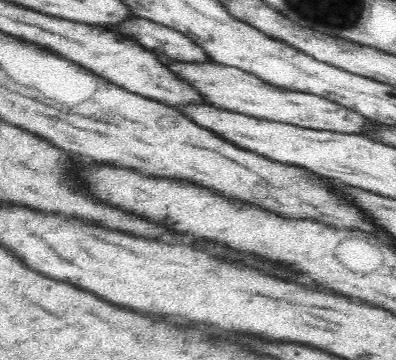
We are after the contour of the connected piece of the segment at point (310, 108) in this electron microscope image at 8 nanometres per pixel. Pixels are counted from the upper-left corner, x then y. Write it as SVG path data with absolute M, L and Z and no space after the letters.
M168 61L167 66L174 73L186 78L190 84L194 84L194 89L202 94L206 104L216 108L240 112L246 116L256 116L260 120L272 120L272 122L292 124L292 126L315 129L316 131L364 135L366 137L375 128L375 123L359 112L340 106L321 96L304 92L290 92L286 88L266 84L257 76L242 72L238 68L224 67L216 62L215 64L194 65Z

